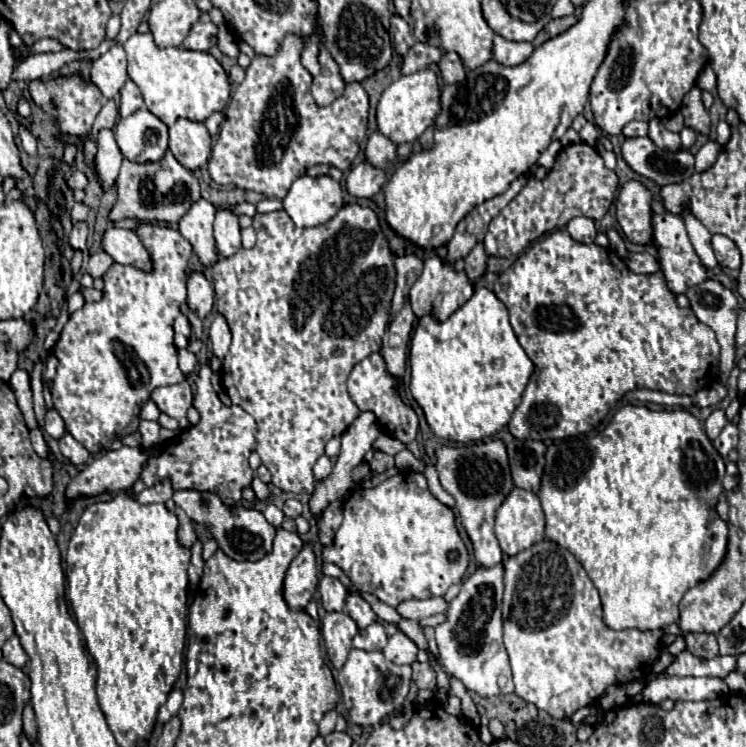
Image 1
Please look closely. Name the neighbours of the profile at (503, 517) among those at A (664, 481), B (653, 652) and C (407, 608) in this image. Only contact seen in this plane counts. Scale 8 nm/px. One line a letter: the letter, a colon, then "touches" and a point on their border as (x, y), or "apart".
A: touches (543, 513)
B: touches (524, 549)
C: apart

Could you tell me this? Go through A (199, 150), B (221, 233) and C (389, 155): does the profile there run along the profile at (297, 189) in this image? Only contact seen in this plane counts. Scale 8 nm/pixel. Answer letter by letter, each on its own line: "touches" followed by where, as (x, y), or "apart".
A: apart
B: apart
C: apart

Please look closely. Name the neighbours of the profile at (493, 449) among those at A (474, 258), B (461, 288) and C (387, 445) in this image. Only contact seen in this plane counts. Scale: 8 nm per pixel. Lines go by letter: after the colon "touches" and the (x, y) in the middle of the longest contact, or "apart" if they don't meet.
A: apart
B: apart
C: apart

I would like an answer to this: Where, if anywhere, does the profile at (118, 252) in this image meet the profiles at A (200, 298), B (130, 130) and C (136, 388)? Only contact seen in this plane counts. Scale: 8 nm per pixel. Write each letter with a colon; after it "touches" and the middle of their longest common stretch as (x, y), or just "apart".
A: apart
B: apart
C: touches (148, 254)

